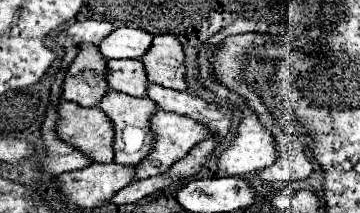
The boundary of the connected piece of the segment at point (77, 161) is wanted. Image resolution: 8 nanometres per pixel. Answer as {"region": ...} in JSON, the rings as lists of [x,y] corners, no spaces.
{"region":[[[44,134],[44,144],[48,148],[48,154],[42,162],[42,168],[50,174],[64,174],[70,170],[82,170],[86,166],[92,166],[92,158],[88,154],[82,154],[78,148],[66,144],[64,140],[60,140],[60,136],[56,134]]]}

